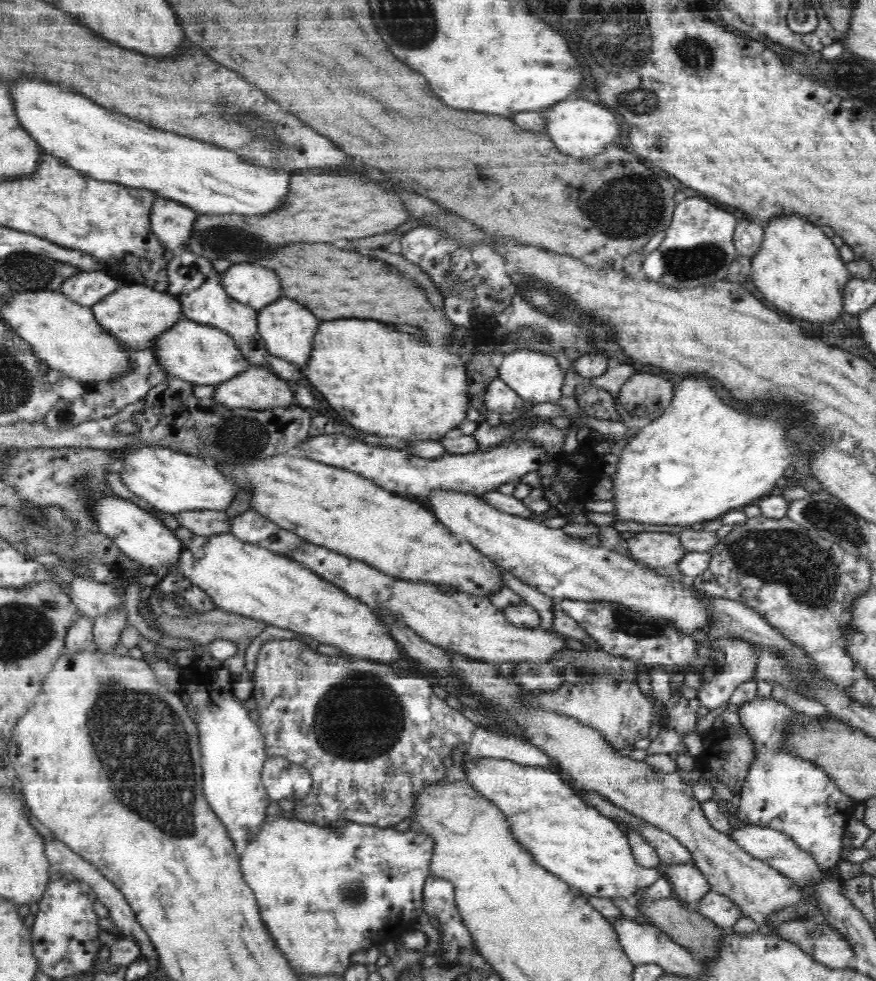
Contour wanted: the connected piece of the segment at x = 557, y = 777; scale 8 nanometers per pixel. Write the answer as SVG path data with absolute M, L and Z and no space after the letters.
M476 759L463 763L466 777L483 796L492 796L508 816L512 816L512 828L516 828L516 836L536 852L536 860L540 866L548 869L564 882L582 893L604 898L628 898L639 888L649 887L662 878L657 866L640 865L631 852L630 841L626 830L604 816L576 793L572 785L562 778L559 772L548 768L527 767L511 760Z

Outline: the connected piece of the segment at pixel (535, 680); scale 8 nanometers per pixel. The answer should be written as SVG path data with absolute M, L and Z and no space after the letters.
M515 663L514 679L530 693L556 690L563 683L563 676L552 664Z

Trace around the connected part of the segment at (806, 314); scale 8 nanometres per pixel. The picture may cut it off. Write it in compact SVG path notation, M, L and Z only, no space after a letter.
M770 220L764 224L764 234L759 251L751 259L751 278L754 285L774 302L780 310L810 322L830 322L844 314L844 295L846 286L854 276L840 257L834 242L808 220Z

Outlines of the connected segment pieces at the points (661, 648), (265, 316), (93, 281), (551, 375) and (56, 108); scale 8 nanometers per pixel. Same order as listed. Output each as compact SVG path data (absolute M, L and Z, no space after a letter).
M567 599L561 608L608 654L627 657L646 666L661 665L668 674L700 671L700 674L708 675L702 648L709 643L709 637L698 629L690 634L679 632L671 619L647 616L647 613L627 608L616 601Z
M282 296L272 304L257 311L257 329L264 339L267 351L302 367L310 362L316 330L320 328L318 320L311 309L300 304L299 301L292 300L291 297Z
M80 270L67 279L60 291L72 302L85 307L94 306L120 287L120 282L102 271Z
M516 350L499 359L498 377L524 400L554 402L560 398L564 374L552 356Z
M20 76L16 86L8 88L14 98L13 110L20 123L43 152L60 158L66 165L75 168L84 175L100 181L115 181L132 188L146 188L159 197L170 197L191 208L198 215L201 213L242 212L244 216L254 213L269 212L268 208L277 208L287 192L288 172L276 172L266 167L257 167L240 160L234 152L212 144L202 144L192 138L186 138L173 132L152 128L139 120L128 118L103 105L96 104L82 93L72 92L59 83L52 83L43 78Z

